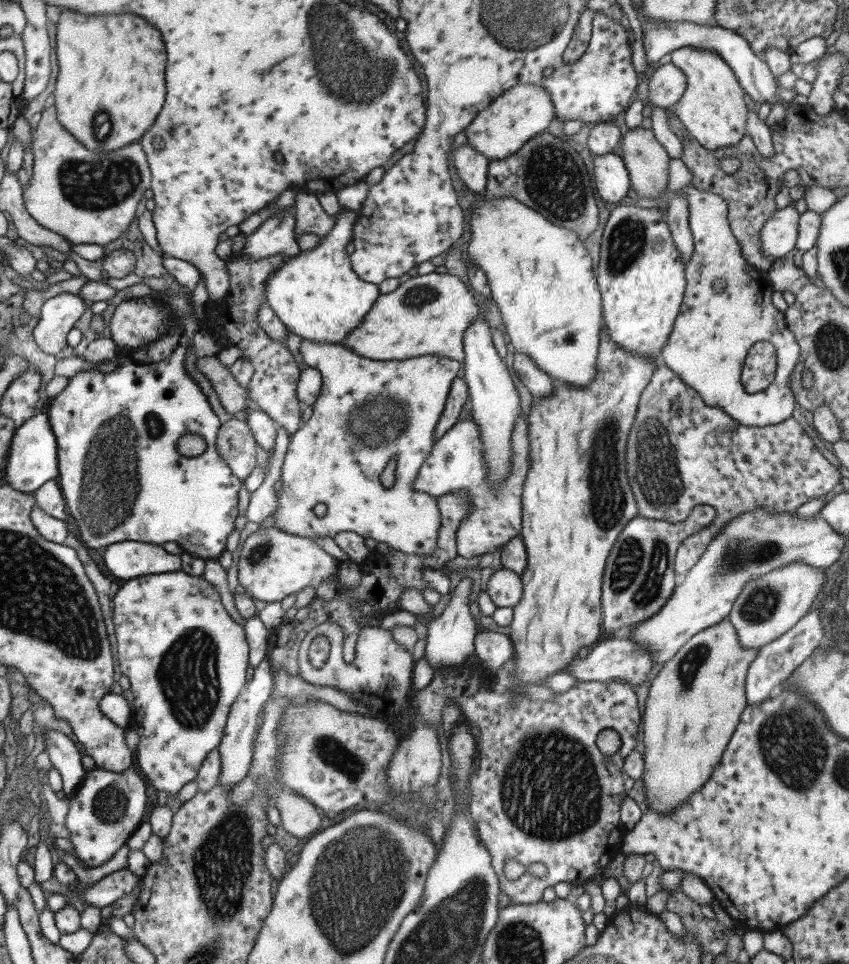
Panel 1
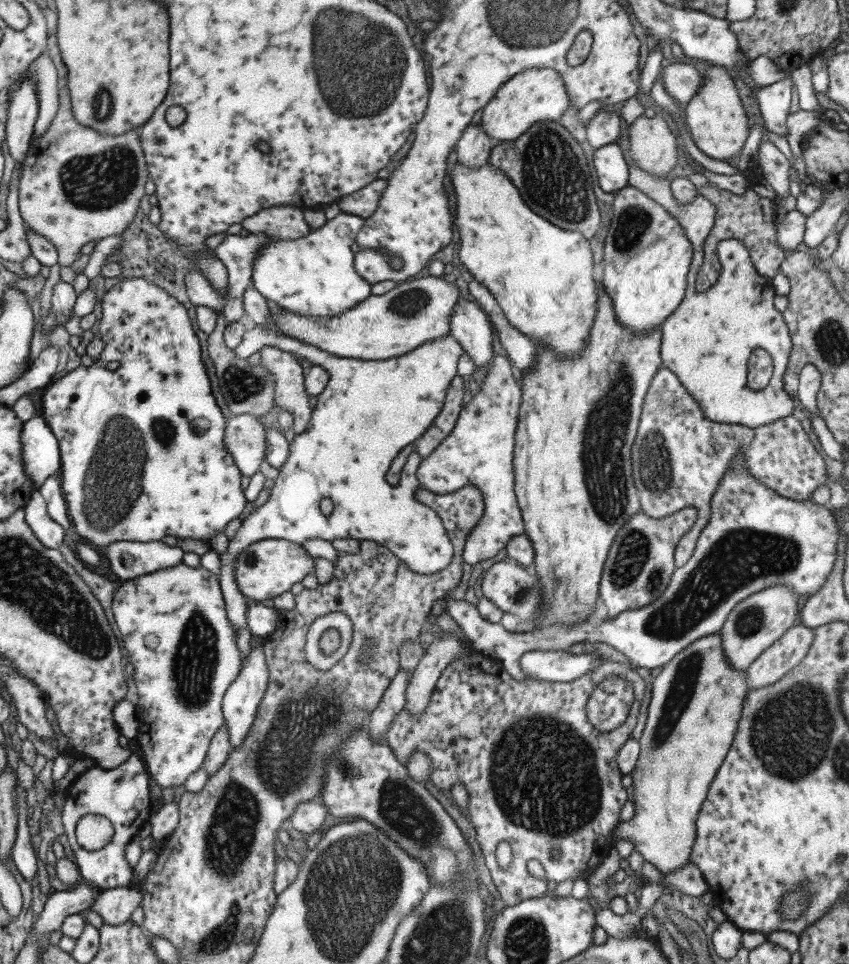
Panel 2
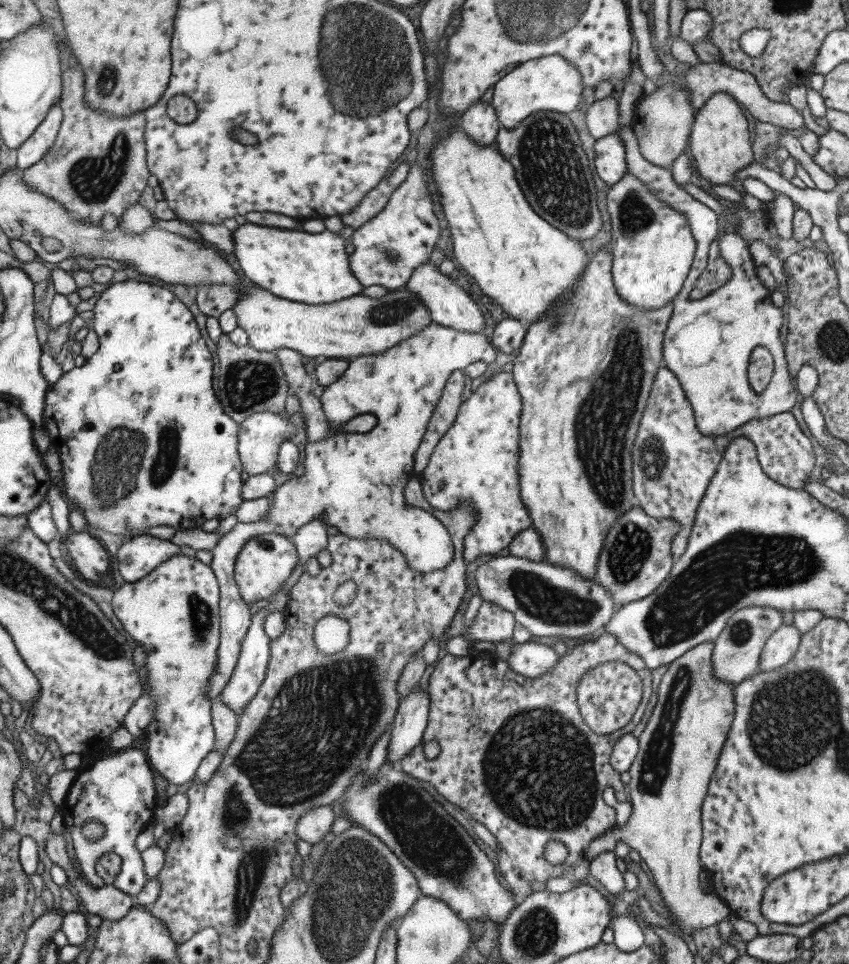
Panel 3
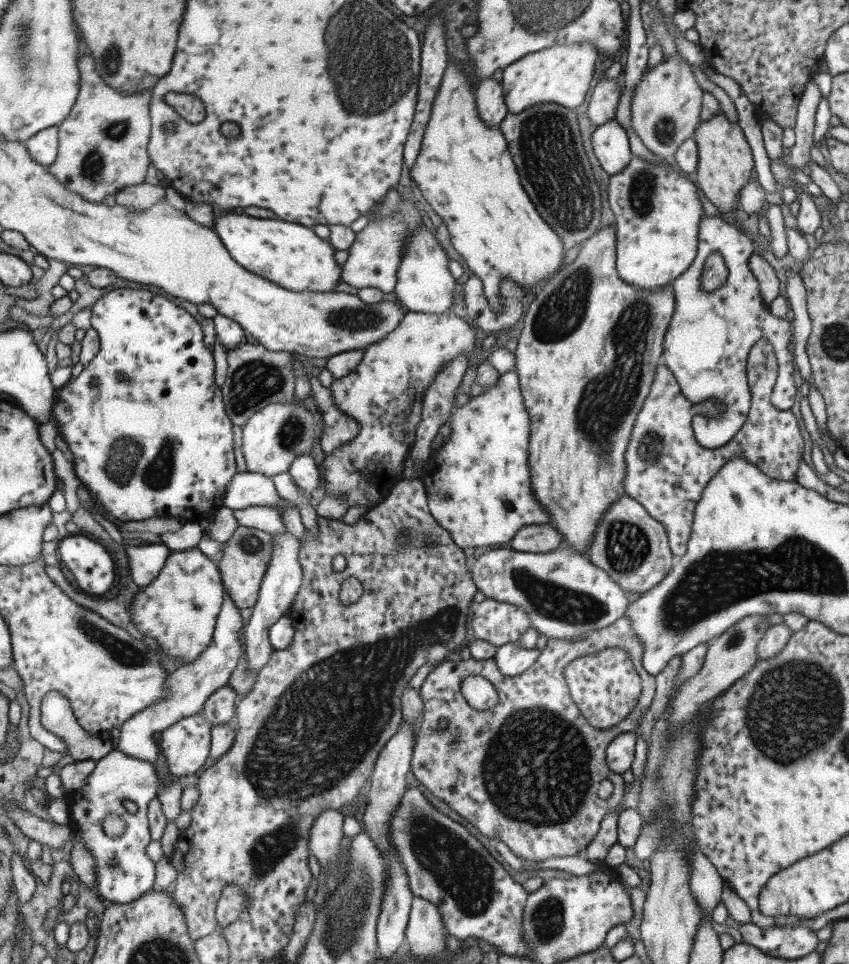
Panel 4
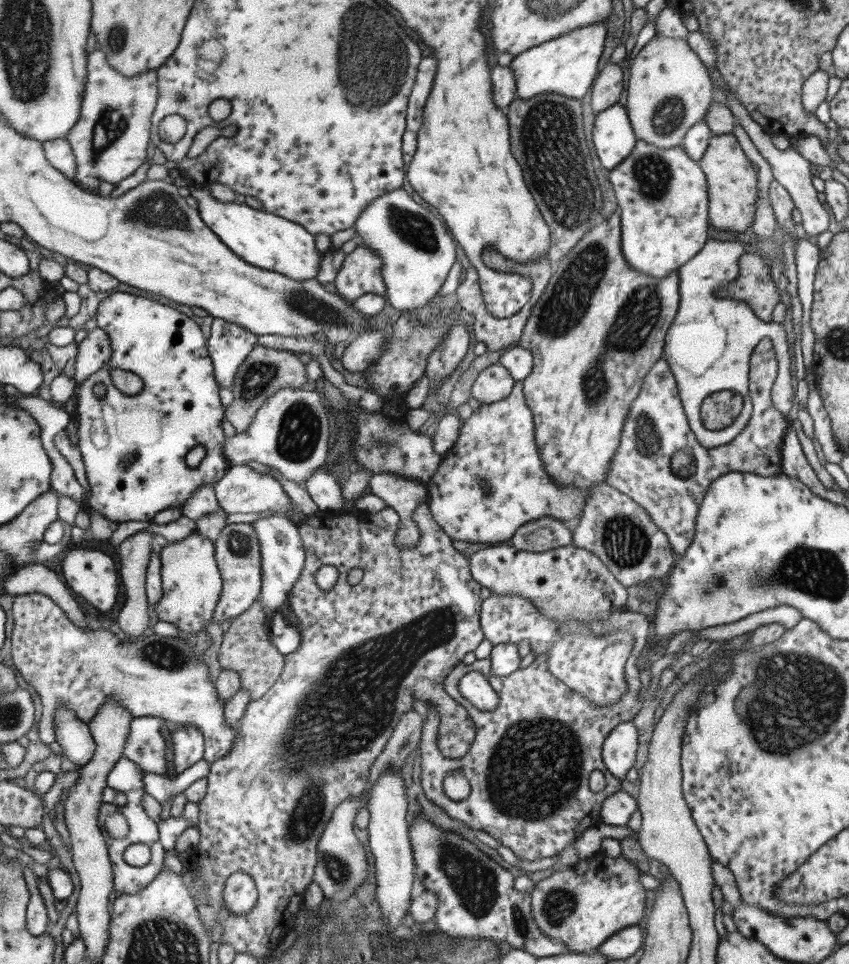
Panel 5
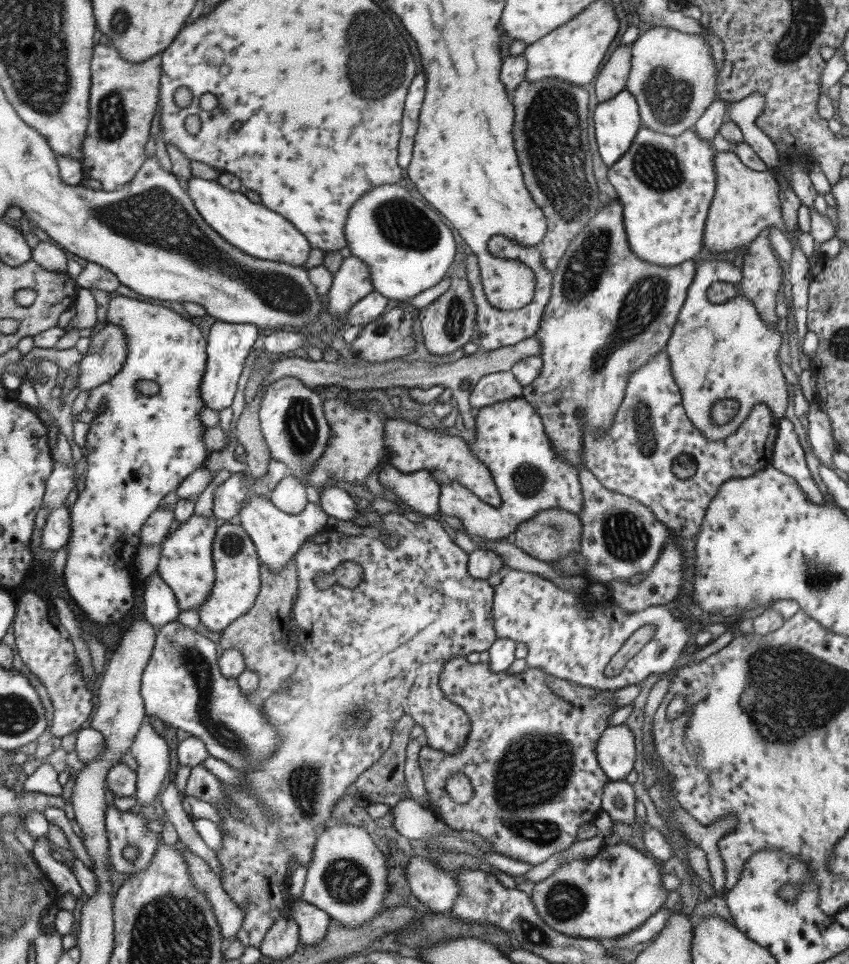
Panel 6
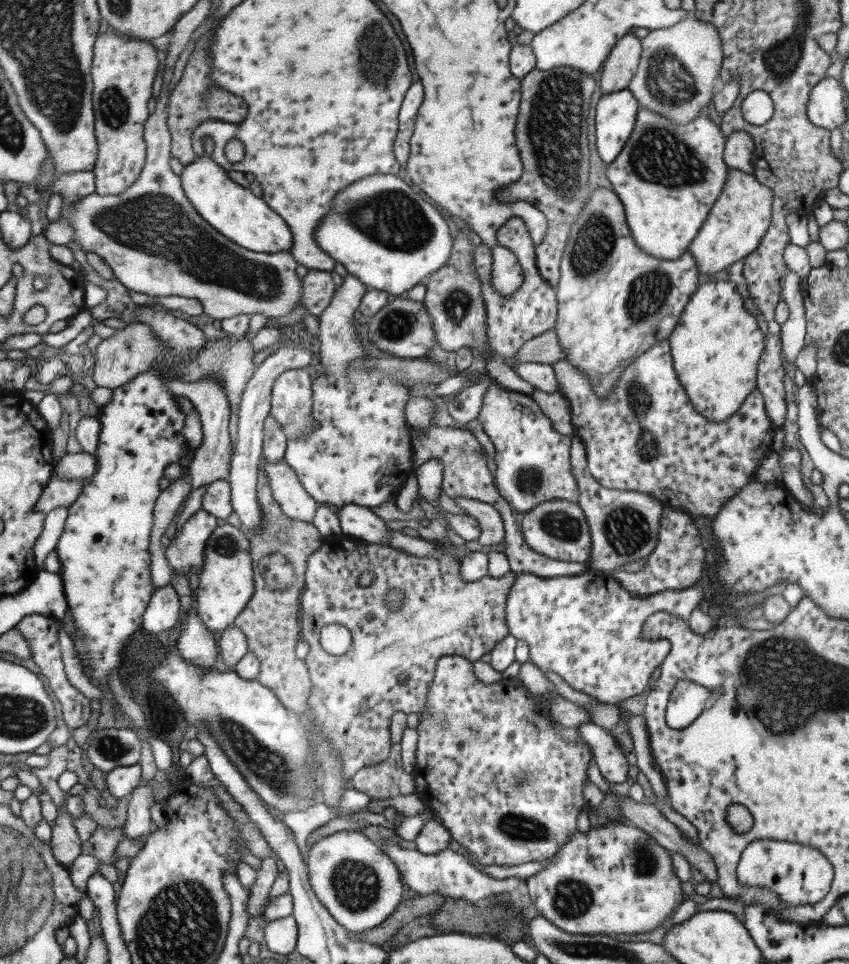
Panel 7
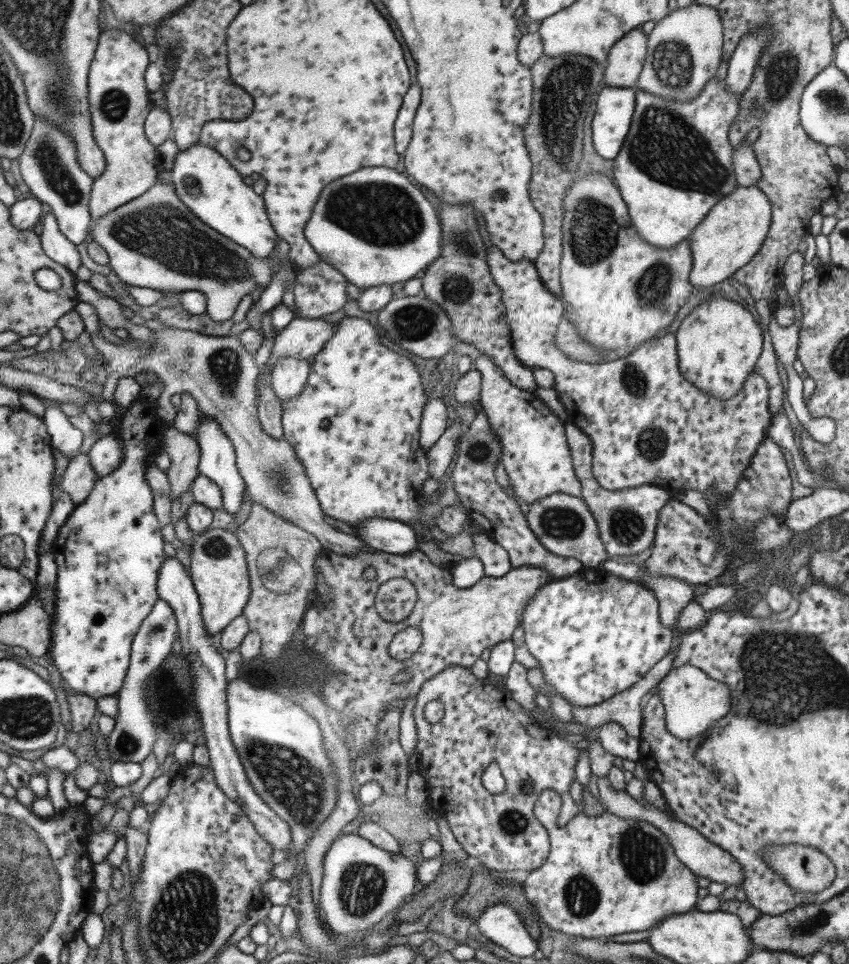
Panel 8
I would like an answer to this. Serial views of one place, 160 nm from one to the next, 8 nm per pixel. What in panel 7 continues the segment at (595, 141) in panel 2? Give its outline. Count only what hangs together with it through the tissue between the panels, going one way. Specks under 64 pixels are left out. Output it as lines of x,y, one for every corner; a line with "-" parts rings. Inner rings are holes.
627,34
619,38
601,66
599,90
602,94
627,89
635,74
640,52
640,39
635,38
635,35

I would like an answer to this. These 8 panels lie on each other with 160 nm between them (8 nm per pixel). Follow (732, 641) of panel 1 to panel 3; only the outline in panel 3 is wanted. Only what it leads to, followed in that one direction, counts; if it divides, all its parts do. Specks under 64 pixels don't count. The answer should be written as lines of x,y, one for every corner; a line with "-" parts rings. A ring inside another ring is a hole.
707,641
684,652
668,665
668,670
661,676
657,688
655,708
651,712
645,729
638,737
638,751
628,768
630,780
629,805
631,815
623,826
613,826
594,837
583,851
584,858
592,859
597,853
613,851
617,842
625,842
645,862
655,881
657,890
663,898
667,910
671,913
674,924
683,933
691,936
695,929
716,925
727,918
729,910
723,900
716,895
700,889
698,876
702,866
699,862
699,847
702,837
700,809
706,795
708,782
714,771
717,757
723,742
727,739
729,726
733,720
733,686
713,678
711,674
711,655
714,641

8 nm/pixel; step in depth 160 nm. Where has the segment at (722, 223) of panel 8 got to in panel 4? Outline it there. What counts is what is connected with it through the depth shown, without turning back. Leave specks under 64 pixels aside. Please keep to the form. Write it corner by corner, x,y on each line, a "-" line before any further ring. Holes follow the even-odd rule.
717,113
707,120
700,121
694,130
692,139
697,147
696,186
709,203
713,204
720,212
720,217
726,213
737,210
739,190
749,182
749,174
754,168
752,154
737,123
727,120
723,113

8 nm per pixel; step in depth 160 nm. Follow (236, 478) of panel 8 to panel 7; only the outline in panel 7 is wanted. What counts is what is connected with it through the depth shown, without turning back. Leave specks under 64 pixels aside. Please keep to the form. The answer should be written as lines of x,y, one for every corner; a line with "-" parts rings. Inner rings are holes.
203,377
199,381
184,384
178,384
172,379
166,382
166,387
171,394
187,398
200,418
203,438
201,444
193,450
193,458
189,461
190,490
195,490
201,485
208,485
210,482
219,479
226,480
226,476
229,474
232,452
229,449
229,433
227,433
230,406
228,405
224,386
213,377

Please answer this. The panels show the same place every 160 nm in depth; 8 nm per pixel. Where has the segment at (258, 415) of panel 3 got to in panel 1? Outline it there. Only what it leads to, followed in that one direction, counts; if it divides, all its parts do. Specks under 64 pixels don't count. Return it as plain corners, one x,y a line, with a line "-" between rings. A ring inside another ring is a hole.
232,418
220,424
214,445
217,454
240,481
252,472
257,444
246,421

